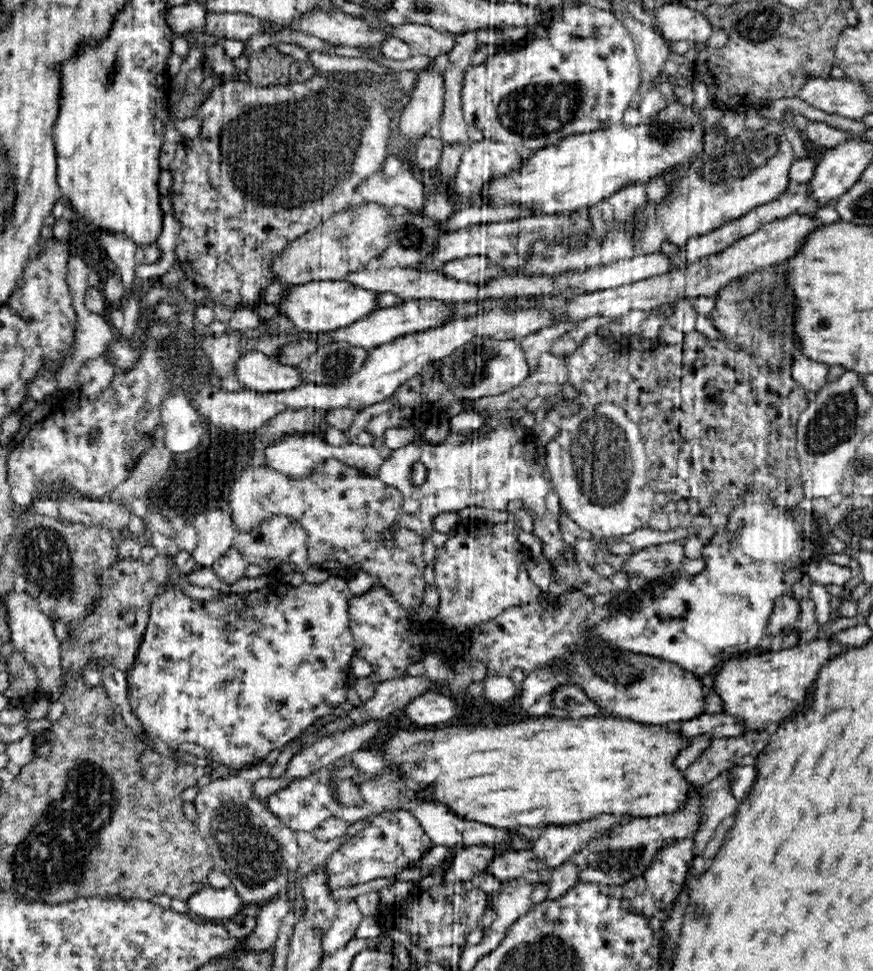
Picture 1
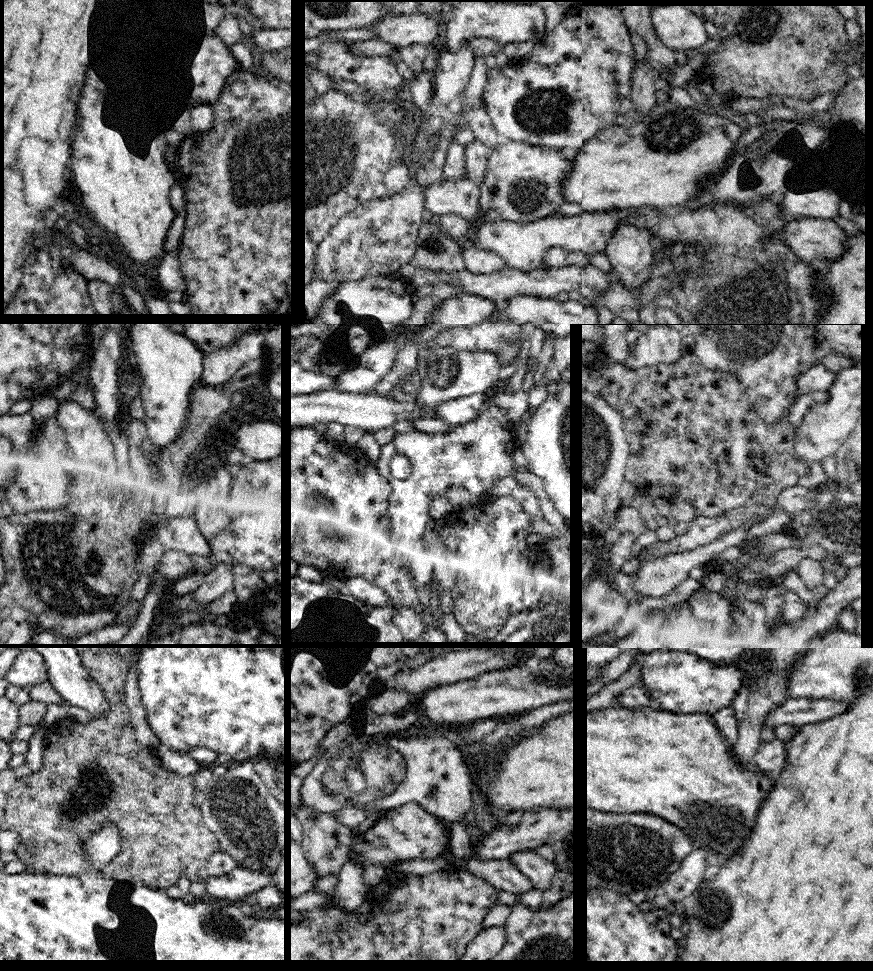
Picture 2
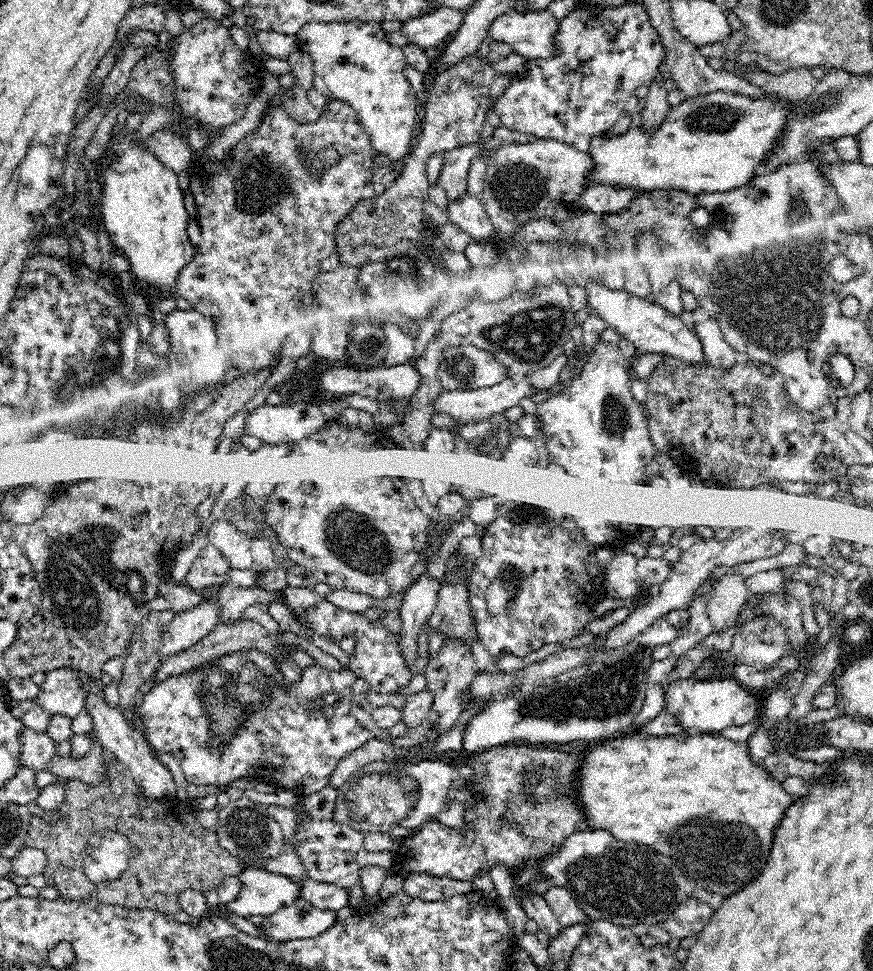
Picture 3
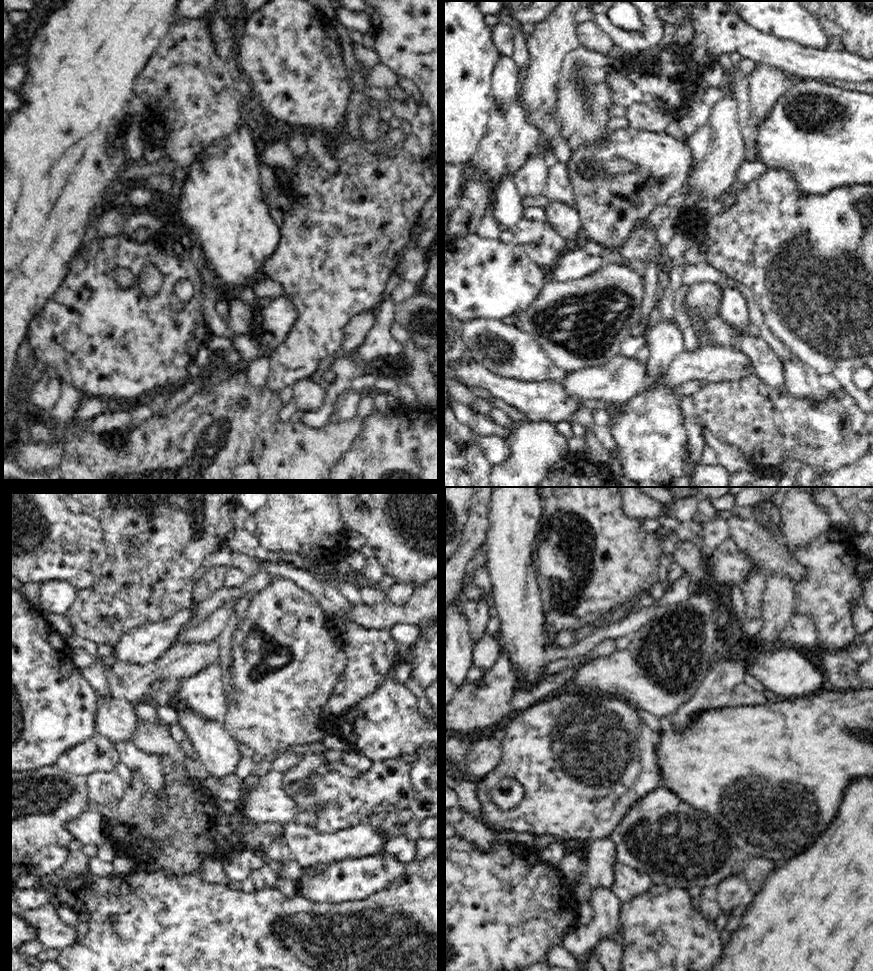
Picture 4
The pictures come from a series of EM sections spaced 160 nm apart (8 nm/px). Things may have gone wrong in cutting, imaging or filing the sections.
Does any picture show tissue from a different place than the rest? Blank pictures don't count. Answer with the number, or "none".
none

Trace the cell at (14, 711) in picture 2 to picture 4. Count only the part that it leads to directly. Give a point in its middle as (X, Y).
(115, 720)

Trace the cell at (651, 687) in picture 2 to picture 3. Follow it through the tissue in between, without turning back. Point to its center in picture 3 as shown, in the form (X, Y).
(712, 705)

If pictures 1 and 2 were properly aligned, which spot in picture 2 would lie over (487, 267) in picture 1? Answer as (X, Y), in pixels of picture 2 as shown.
(494, 267)

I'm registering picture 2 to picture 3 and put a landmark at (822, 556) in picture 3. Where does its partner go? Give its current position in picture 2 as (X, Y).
(797, 543)

